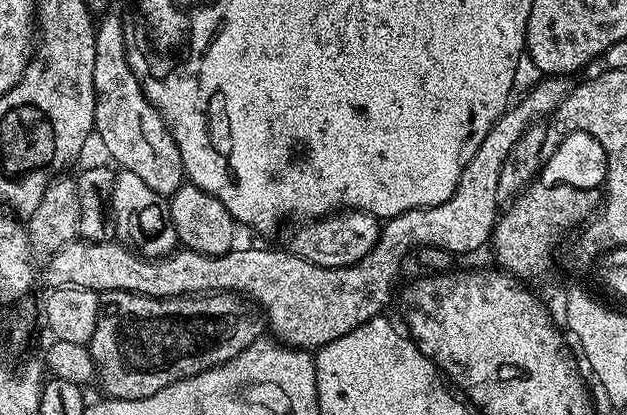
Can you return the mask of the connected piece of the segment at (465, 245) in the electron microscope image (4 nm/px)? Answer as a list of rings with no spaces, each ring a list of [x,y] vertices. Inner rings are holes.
[[[548,75],[523,94],[517,105],[515,102],[505,109],[494,127],[490,127],[486,139],[482,139],[482,147],[478,147],[474,159],[470,159],[462,171],[454,195],[450,195],[446,203],[411,209],[397,217],[387,218],[381,224],[378,243],[357,265],[318,267],[284,247],[234,247],[222,255],[202,255],[193,249],[180,247],[164,257],[141,257],[115,239],[102,243],[75,239],[47,258],[44,281],[49,290],[82,287],[93,289],[98,294],[126,291],[143,297],[241,293],[259,305],[267,328],[276,332],[273,333],[275,340],[281,345],[290,349],[320,350],[368,320],[381,316],[391,301],[393,304],[396,276],[408,252],[409,256],[420,246],[429,245],[461,255],[489,244],[498,216],[498,179],[502,175],[506,155],[510,155],[514,143],[518,143],[529,125],[544,119],[540,117],[551,118],[555,114],[562,99],[566,99],[569,88],[567,76]]]

